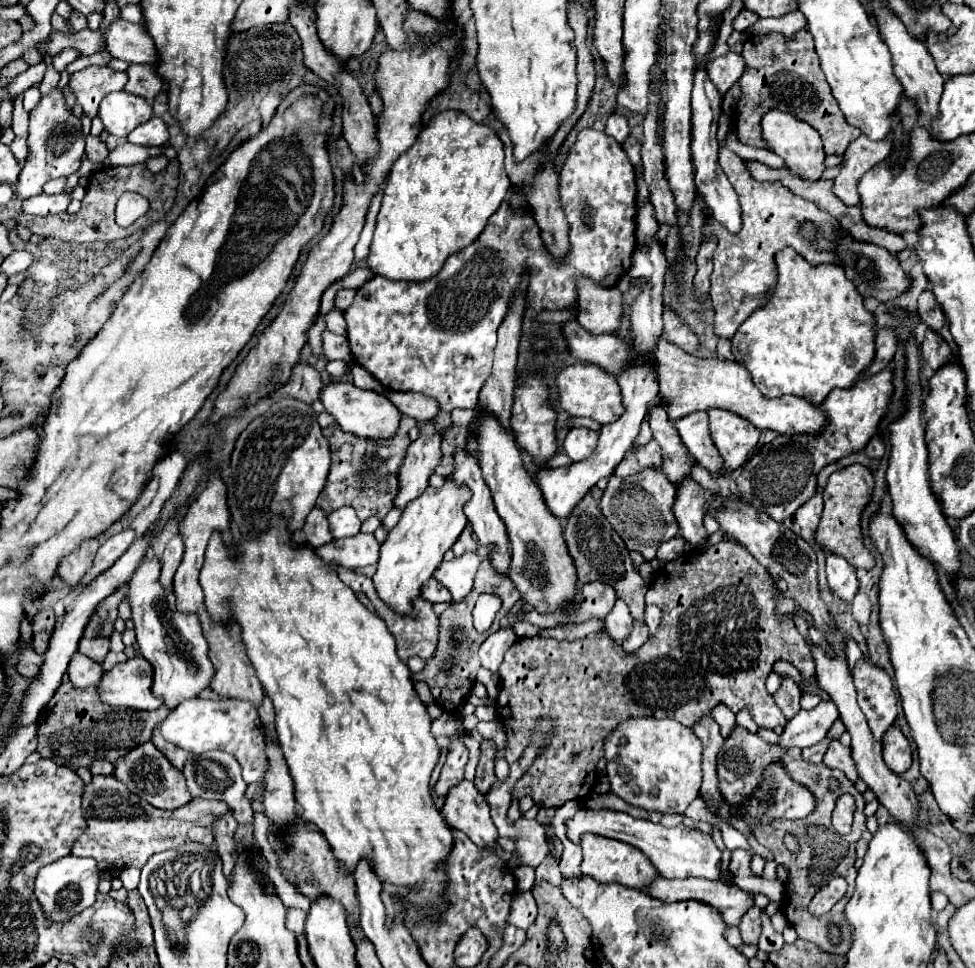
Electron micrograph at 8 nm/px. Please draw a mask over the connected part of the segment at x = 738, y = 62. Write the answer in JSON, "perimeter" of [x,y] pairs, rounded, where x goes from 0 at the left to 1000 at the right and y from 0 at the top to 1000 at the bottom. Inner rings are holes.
{"perimeter":[[[747,54],[741,60],[732,60],[730,66],[726,66],[726,76],[730,79],[730,85],[734,87],[741,99],[761,79],[761,74],[763,74],[763,62],[759,56],[753,54]]]}

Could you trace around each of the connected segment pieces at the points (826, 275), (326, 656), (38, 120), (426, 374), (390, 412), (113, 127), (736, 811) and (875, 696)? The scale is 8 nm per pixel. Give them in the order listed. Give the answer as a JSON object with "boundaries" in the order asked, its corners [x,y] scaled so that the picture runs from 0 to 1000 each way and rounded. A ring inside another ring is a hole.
{"boundaries":[[[[804,256],[796,262],[798,293],[792,306],[771,322],[751,349],[751,366],[755,374],[767,380],[773,397],[788,411],[804,409],[810,405],[814,409],[827,411],[833,417],[841,417],[853,401],[872,401],[882,384],[894,374],[896,368],[896,343],[894,324],[886,318],[884,306],[878,302],[876,293],[868,287],[866,277],[859,273],[831,273],[814,256]]],[[[281,531],[277,535],[275,548],[267,550],[265,554],[246,552],[244,560],[240,558],[238,562],[230,562],[226,550],[217,552],[213,566],[211,566],[211,581],[205,591],[205,603],[207,603],[209,616],[211,616],[211,630],[217,638],[217,643],[222,643],[224,647],[236,649],[238,645],[242,645],[246,649],[246,661],[252,667],[252,678],[263,694],[263,700],[267,702],[269,711],[275,715],[275,719],[281,725],[283,756],[285,756],[287,773],[295,787],[297,802],[302,804],[302,820],[304,820],[304,829],[310,835],[310,845],[324,851],[324,855],[338,870],[343,884],[349,888],[349,893],[355,895],[357,901],[363,899],[365,890],[371,884],[377,884],[382,888],[384,901],[390,905],[390,909],[394,913],[394,934],[398,938],[398,957],[400,957],[400,952],[406,944],[400,926],[408,926],[408,928],[414,926],[423,932],[423,936],[433,936],[433,938],[441,938],[445,934],[455,934],[455,932],[451,932],[451,926],[449,926],[453,921],[453,903],[445,901],[445,895],[447,895],[447,890],[451,890],[453,884],[459,884],[459,880],[464,876],[464,860],[462,860],[462,853],[451,843],[449,835],[445,833],[443,822],[441,822],[441,810],[439,810],[443,793],[449,787],[451,775],[447,771],[445,760],[441,758],[443,744],[437,736],[437,729],[431,725],[431,721],[425,713],[425,705],[421,700],[418,688],[406,676],[404,657],[398,653],[396,645],[384,632],[375,630],[375,626],[365,618],[361,607],[357,607],[347,597],[347,591],[345,591],[347,583],[328,579],[328,574],[324,574],[324,570],[314,562],[308,562],[304,566],[299,564],[299,550],[297,550],[295,541],[297,539],[293,533]]],[[[57,91],[49,99],[43,99],[41,107],[31,116],[31,140],[29,140],[29,163],[25,165],[23,178],[16,188],[18,207],[29,207],[43,200],[43,192],[51,186],[72,182],[82,174],[82,161],[86,159],[86,140],[82,122],[68,114],[64,95]]],[[[599,132],[593,136],[591,147],[583,155],[581,167],[574,176],[574,211],[585,231],[585,258],[578,267],[568,267],[554,244],[554,233],[548,227],[548,219],[539,213],[525,215],[523,207],[529,194],[523,192],[519,207],[501,227],[496,240],[486,252],[464,262],[453,279],[433,291],[400,289],[384,285],[367,298],[365,310],[357,322],[353,322],[357,335],[357,353],[361,353],[361,366],[365,376],[371,376],[392,399],[400,403],[425,403],[449,413],[451,424],[464,426],[466,421],[488,424],[490,407],[505,382],[505,368],[509,360],[509,341],[523,322],[529,300],[537,283],[544,285],[539,300],[539,318],[556,320],[587,320],[593,316],[593,287],[605,287],[619,298],[632,295],[632,291],[644,283],[648,262],[652,258],[652,180],[640,159],[638,151],[619,136]]],[[[357,393],[349,395],[338,395],[330,399],[328,403],[328,415],[332,417],[334,426],[345,432],[345,436],[351,440],[353,446],[361,446],[365,450],[375,450],[375,452],[398,452],[406,446],[408,436],[410,436],[410,424],[392,407],[384,403],[373,403],[363,399]]],[[[115,95],[103,105],[101,122],[115,140],[131,140],[142,128],[156,122],[156,110],[137,97]]],[[[792,787],[782,795],[782,808],[773,814],[769,822],[765,822],[759,831],[747,831],[749,853],[759,857],[763,864],[771,864],[773,855],[779,851],[792,851],[798,845],[827,845],[837,837],[837,822],[829,818],[829,814],[808,802],[802,787]]],[[[880,684],[874,696],[880,715],[880,727],[888,738],[890,750],[901,767],[919,744],[919,719],[913,698],[890,684]]]]}

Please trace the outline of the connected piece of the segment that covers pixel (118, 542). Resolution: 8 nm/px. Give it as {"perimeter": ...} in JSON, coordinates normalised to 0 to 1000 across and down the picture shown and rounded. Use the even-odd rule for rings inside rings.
{"perimeter":[[[131,545],[131,548],[125,548],[123,552],[119,554],[113,554],[101,568],[98,572],[98,583],[94,585],[94,591],[90,591],[90,595],[86,595],[86,599],[82,603],[90,603],[94,597],[98,597],[101,593],[105,593],[109,587],[113,587],[135,562],[137,558],[137,548]]]}

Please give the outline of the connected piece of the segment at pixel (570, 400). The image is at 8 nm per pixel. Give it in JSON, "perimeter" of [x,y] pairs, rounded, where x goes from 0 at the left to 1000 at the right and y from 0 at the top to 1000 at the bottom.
{"perimeter":[[[609,376],[581,378],[570,388],[570,401],[572,401],[572,417],[585,430],[603,430],[615,438],[626,438],[636,430],[636,426],[640,426],[636,417],[638,409],[634,395]]]}

